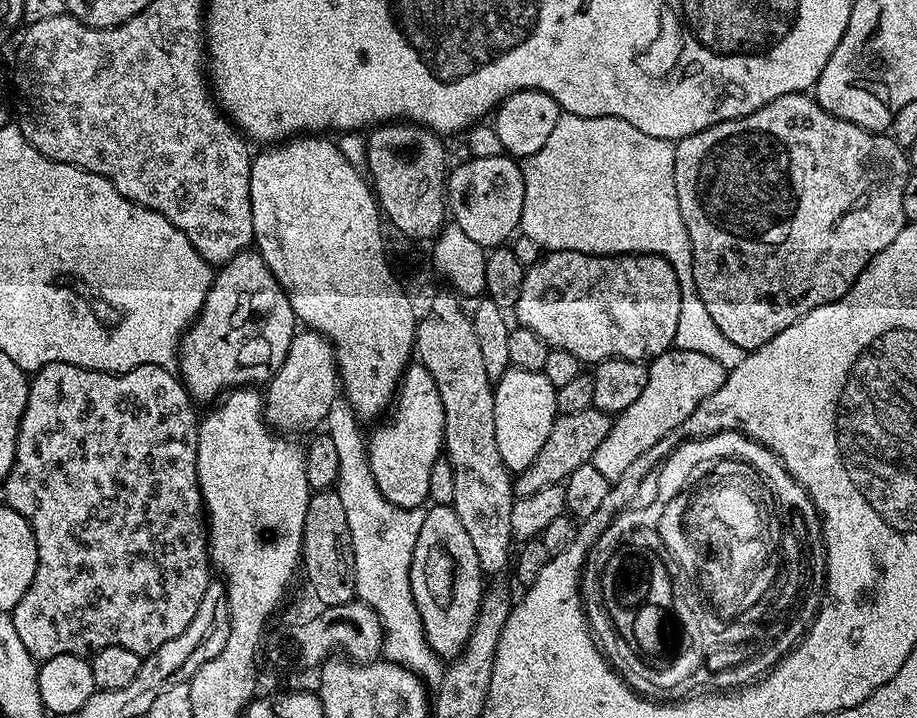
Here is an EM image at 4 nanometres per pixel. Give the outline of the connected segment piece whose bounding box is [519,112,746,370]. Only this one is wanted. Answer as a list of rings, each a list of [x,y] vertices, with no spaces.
[[[564,112],[558,118],[558,123],[554,126],[550,138],[546,138],[546,142],[542,145],[542,150],[538,150],[538,154],[533,156],[523,157],[524,197],[522,198],[522,218],[520,219],[519,231],[525,236],[534,238],[534,242],[538,242],[541,249],[548,252],[581,252],[591,256],[626,256],[631,254],[633,256],[661,256],[666,258],[666,262],[670,262],[674,274],[678,274],[680,293],[682,294],[682,314],[678,318],[678,334],[676,335],[675,347],[682,350],[694,350],[694,354],[706,354],[706,358],[714,358],[714,362],[718,362],[724,368],[730,370],[734,366],[738,366],[738,362],[742,362],[742,358],[746,353],[743,348],[734,346],[734,342],[730,342],[730,338],[726,338],[726,334],[722,334],[722,330],[718,330],[718,325],[714,322],[714,318],[710,318],[710,313],[706,311],[706,306],[702,306],[702,298],[698,294],[698,286],[694,286],[694,254],[690,246],[690,234],[686,234],[686,222],[682,222],[678,190],[674,190],[675,153],[676,145],[673,141],[650,138],[650,134],[642,134],[642,130],[638,130],[630,122],[626,122],[622,118],[614,118],[613,116],[586,118],[578,114]]]

